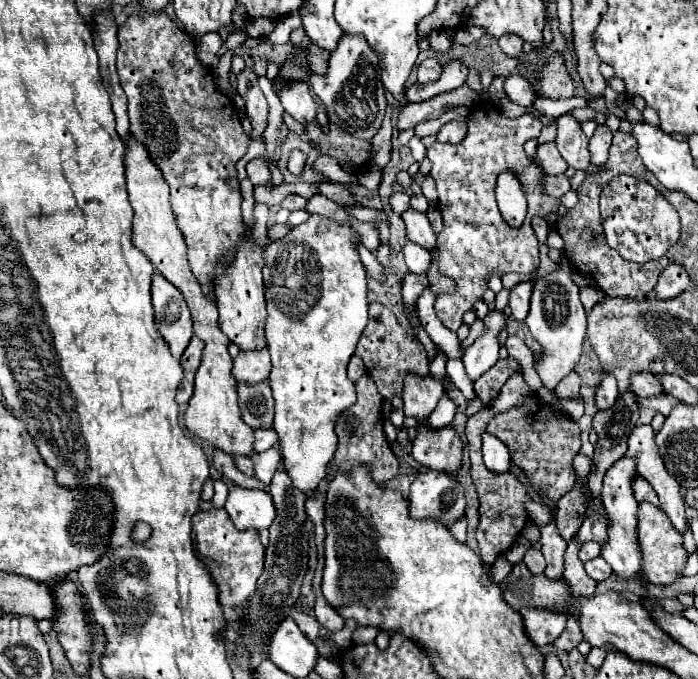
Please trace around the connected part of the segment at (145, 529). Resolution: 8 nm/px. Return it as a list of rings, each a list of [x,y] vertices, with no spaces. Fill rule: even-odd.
[[[143,521],[135,523],[135,529],[131,531],[131,539],[135,539],[137,543],[143,543],[149,535],[151,535],[151,527],[147,523],[143,523]]]

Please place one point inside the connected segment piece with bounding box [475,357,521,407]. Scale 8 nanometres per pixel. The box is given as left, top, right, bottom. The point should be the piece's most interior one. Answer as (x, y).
(487, 387)

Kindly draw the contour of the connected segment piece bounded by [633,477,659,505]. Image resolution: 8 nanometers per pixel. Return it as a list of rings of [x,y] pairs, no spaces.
[[[637,477],[633,483],[633,495],[637,501],[649,501],[653,505],[659,503],[659,499],[655,499],[655,491],[651,491],[649,483],[643,477]]]

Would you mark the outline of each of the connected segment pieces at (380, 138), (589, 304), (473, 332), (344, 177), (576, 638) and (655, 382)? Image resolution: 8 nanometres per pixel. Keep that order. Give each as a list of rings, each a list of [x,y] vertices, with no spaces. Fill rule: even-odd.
[[[388,104],[383,125],[377,131],[377,135],[371,139],[371,143],[375,147],[375,159],[373,159],[373,163],[377,165],[377,169],[385,169],[387,163],[389,163],[389,159],[391,159],[391,131],[393,131],[393,127],[391,127],[391,114],[392,106]]]
[[[583,287],[583,289],[581,289],[581,301],[583,301],[585,309],[591,311],[591,309],[599,303],[599,293],[597,293],[597,289],[595,289],[595,287]]]
[[[476,319],[470,328],[468,337],[465,340],[461,341],[462,351],[465,352],[466,349],[474,343],[475,339],[477,339],[479,335],[483,334],[483,331],[484,331],[483,322],[479,319]]]
[[[327,155],[319,156],[313,165],[313,169],[334,183],[350,185],[351,187],[359,186],[359,182],[355,175],[351,176],[347,172],[343,171],[336,159]]]
[[[569,617],[565,631],[553,641],[553,647],[559,649],[559,651],[571,651],[571,649],[575,649],[581,641],[583,641],[583,635],[579,635],[577,617]]]
[[[633,373],[629,379],[629,391],[637,397],[653,397],[661,395],[659,391],[659,379],[655,379],[651,373]]]

